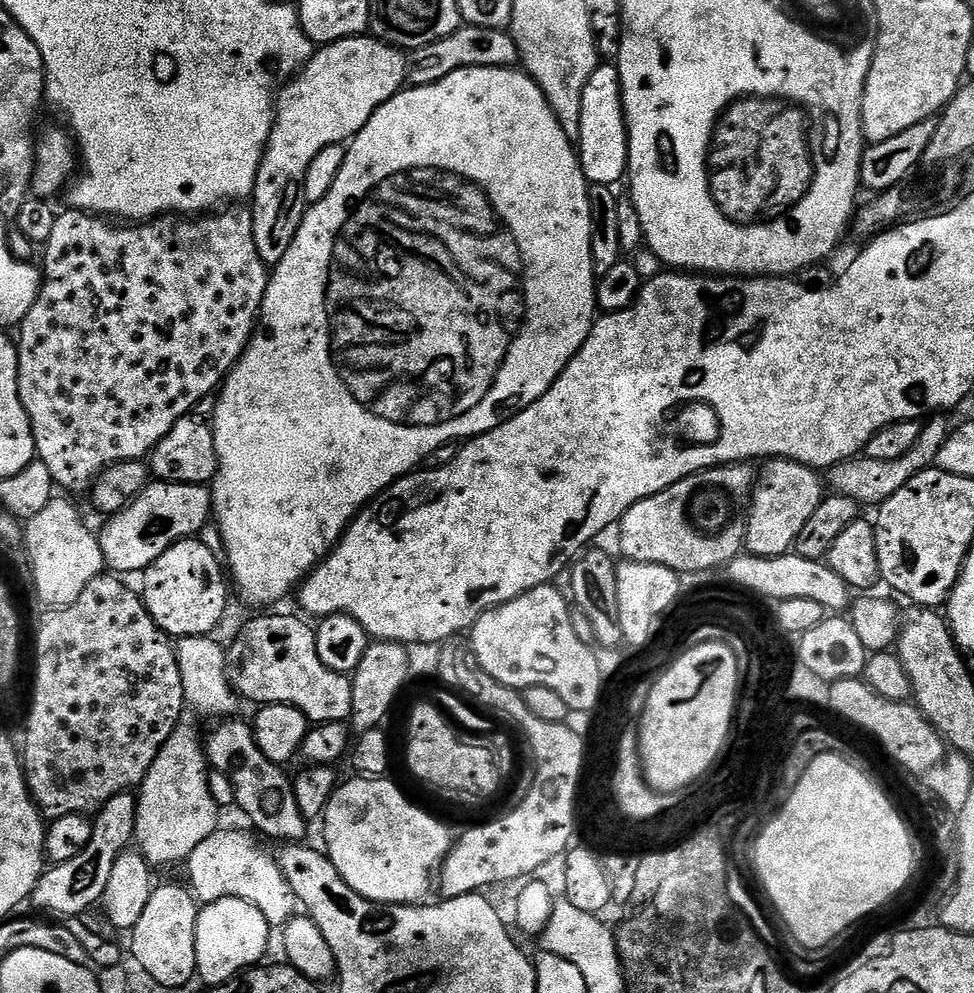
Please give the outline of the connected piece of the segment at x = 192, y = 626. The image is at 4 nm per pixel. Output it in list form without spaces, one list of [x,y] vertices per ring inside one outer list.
[[[199,538],[179,540],[142,573],[142,599],[150,618],[172,638],[208,636],[224,620],[230,584],[221,557],[210,554]]]

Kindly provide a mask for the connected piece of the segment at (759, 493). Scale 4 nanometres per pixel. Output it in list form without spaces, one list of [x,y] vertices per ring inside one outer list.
[[[769,459],[759,469],[752,504],[748,507],[745,549],[754,556],[787,556],[795,549],[798,533],[824,501],[826,484],[821,473],[793,460]]]

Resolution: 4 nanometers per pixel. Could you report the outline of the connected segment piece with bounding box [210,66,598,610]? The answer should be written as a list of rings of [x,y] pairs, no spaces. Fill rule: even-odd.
[[[519,67],[510,68],[463,68],[454,70],[446,78],[442,78],[433,84],[421,84],[419,86],[408,86],[390,97],[380,109],[373,114],[370,122],[356,136],[353,136],[347,145],[348,153],[344,159],[342,170],[338,170],[338,178],[334,178],[334,186],[330,186],[330,194],[322,198],[322,202],[311,205],[305,211],[302,222],[298,226],[298,234],[294,234],[294,242],[290,242],[290,250],[286,250],[286,258],[278,262],[272,269],[268,278],[268,289],[264,295],[264,301],[260,307],[258,327],[252,334],[252,341],[248,343],[248,349],[240,356],[238,363],[232,367],[222,387],[219,389],[216,400],[216,413],[210,416],[212,433],[214,434],[214,446],[216,447],[216,476],[210,482],[212,489],[212,515],[214,522],[222,530],[224,539],[224,556],[226,557],[226,568],[230,573],[231,583],[234,585],[234,592],[241,596],[248,604],[253,604],[256,610],[268,610],[271,604],[284,600],[288,595],[293,595],[294,589],[303,581],[304,577],[335,548],[336,543],[344,536],[352,519],[368,507],[381,492],[384,492],[392,484],[398,483],[404,476],[411,476],[423,465],[427,456],[434,454],[438,446],[453,442],[467,442],[473,436],[481,436],[503,424],[510,416],[515,416],[524,408],[529,408],[564,372],[564,367],[575,358],[576,351],[586,342],[592,325],[598,319],[598,305],[596,303],[596,285],[598,277],[596,269],[592,266],[592,251],[590,250],[590,230],[592,219],[590,218],[590,198],[588,189],[590,183],[584,177],[583,168],[580,165],[580,157],[574,147],[574,141],[562,130],[550,102],[546,102],[546,94],[527,72]],[[352,372],[348,380],[352,384],[360,384],[364,376],[360,372],[388,372],[392,379],[392,416],[396,420],[387,420],[384,416],[375,416],[368,408],[363,408],[356,401],[356,396],[344,385],[344,376]]]

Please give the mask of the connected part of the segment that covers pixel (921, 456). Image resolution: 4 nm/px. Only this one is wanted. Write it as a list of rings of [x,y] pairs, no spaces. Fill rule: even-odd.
[[[933,415],[921,427],[918,442],[914,442],[914,446],[910,446],[910,450],[906,450],[906,454],[902,454],[902,458],[894,458],[894,462],[853,458],[827,469],[827,487],[835,495],[854,498],[857,504],[861,506],[867,506],[867,504],[879,506],[883,504],[891,496],[898,494],[898,490],[902,490],[902,486],[906,486],[906,482],[910,482],[910,478],[914,478],[919,472],[925,472],[925,470],[935,465],[938,450],[942,450],[942,444],[946,442],[950,431],[950,424],[947,424],[944,420],[947,419],[943,415]]]

